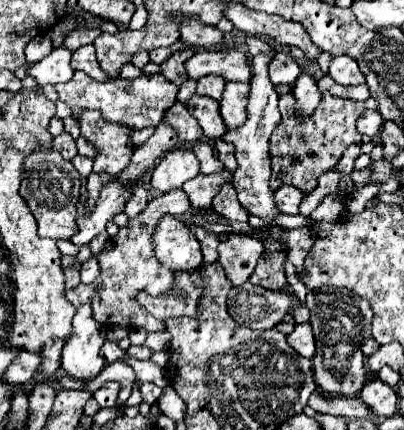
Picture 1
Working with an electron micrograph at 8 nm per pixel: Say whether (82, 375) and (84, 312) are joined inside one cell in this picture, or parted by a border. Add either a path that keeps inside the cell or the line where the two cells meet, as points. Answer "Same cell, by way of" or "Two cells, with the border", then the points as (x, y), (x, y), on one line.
Same cell, by way of (79, 344)

